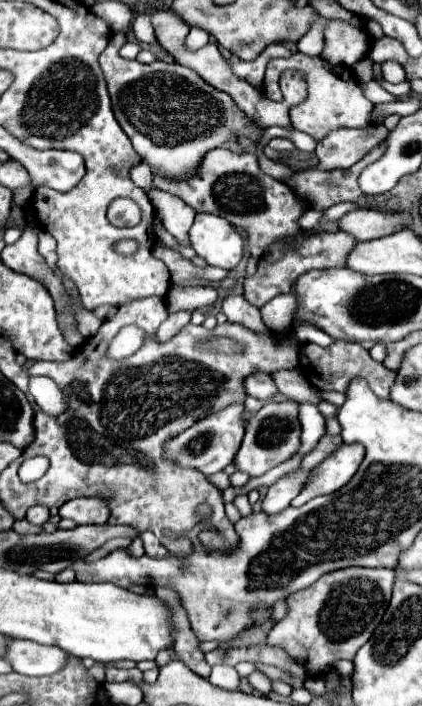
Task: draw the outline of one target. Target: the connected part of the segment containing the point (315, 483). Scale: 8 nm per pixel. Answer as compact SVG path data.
M359 443L341 445L319 467L315 467L315 473L311 475L309 485L305 485L305 489L293 499L291 505L301 507L317 495L327 495L341 489L355 475L361 461L363 461L363 447Z

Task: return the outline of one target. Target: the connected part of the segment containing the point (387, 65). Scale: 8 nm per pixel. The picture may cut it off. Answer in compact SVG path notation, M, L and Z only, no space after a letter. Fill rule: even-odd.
M385 61L381 63L383 67L383 79L389 83L401 83L405 81L405 71L401 69L401 65L397 65L397 61Z

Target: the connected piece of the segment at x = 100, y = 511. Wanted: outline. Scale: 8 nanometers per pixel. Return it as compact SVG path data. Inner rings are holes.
M79 497L79 499L71 499L65 505L61 505L59 515L67 517L67 519L73 519L77 525L107 523L109 507L107 507L107 503L103 499Z

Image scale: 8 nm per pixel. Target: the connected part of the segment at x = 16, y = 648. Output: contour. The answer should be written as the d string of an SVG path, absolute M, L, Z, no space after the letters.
M13 639L5 655L5 659L13 665L17 673L31 677L53 675L61 671L67 665L69 657L71 655L65 653L65 649L39 645L35 641L25 641L25 639Z

